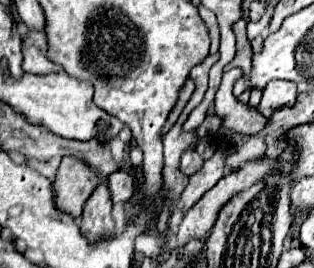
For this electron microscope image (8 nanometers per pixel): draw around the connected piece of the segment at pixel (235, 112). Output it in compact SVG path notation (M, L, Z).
M233 68L233 70L223 74L221 86L215 94L215 112L223 120L221 128L229 130L229 134L235 134L235 132L239 132L239 134L259 134L265 128L265 124L269 122L269 118L265 118L257 110L257 106L243 104L239 98L233 96L231 88L239 80L239 76L241 76L239 68Z

